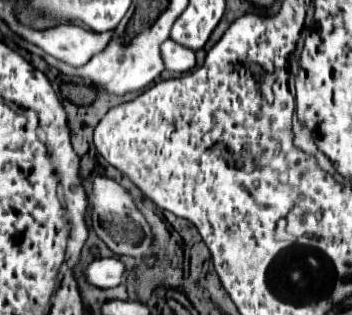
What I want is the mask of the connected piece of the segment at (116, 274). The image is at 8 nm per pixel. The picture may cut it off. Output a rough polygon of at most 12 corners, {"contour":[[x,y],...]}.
{"contour":[[118,257],[96,259],[86,267],[86,279],[100,287],[124,281]]}

